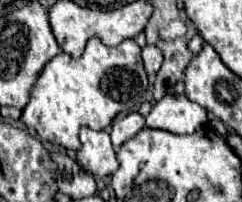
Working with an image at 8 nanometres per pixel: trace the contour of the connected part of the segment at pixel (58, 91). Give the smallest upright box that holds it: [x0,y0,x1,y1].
[19,38,147,150]

